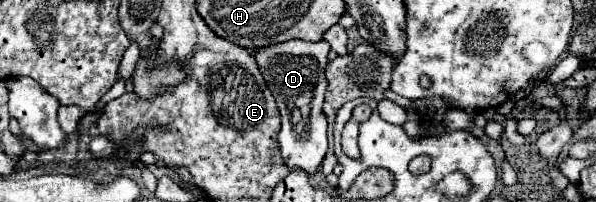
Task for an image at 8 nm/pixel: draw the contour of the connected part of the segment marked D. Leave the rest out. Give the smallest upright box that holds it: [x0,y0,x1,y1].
[253,39,329,175]

